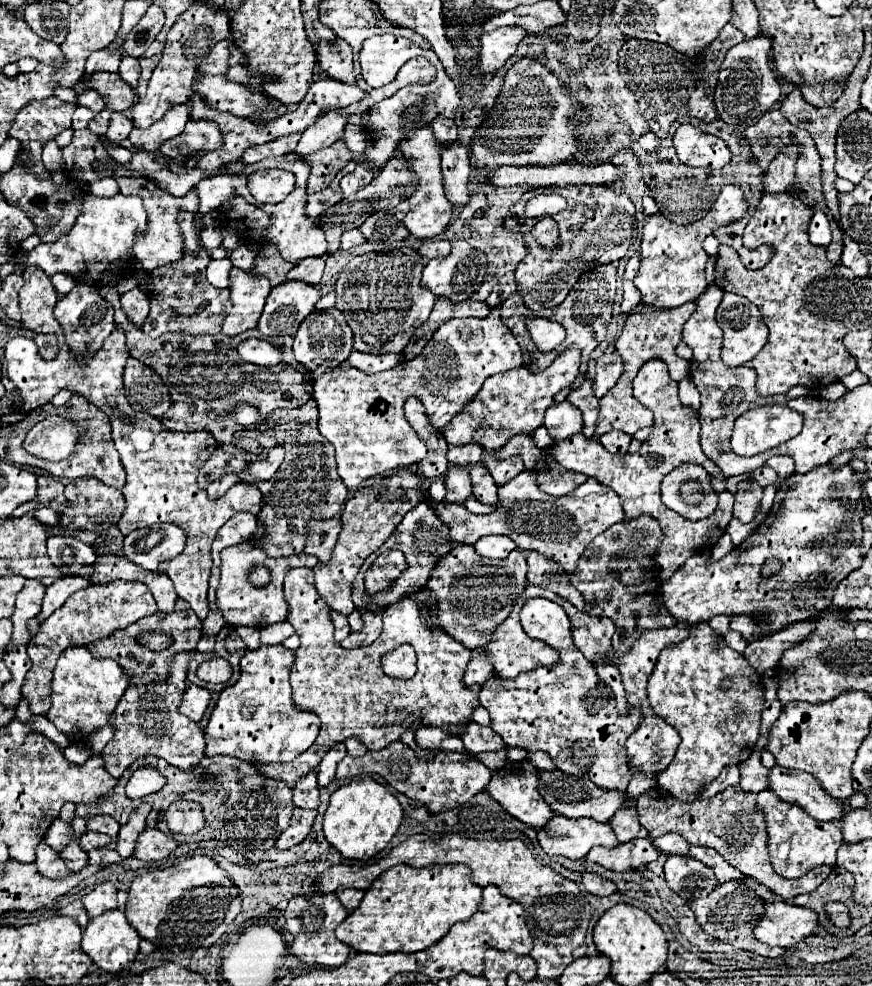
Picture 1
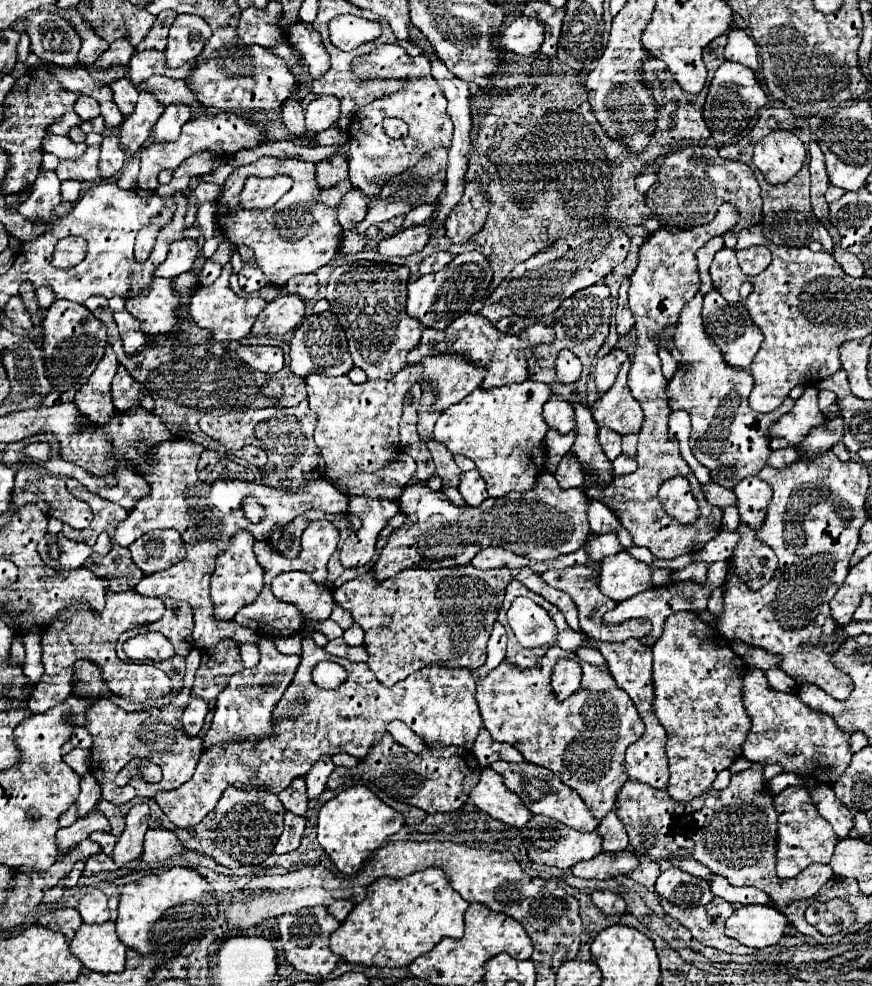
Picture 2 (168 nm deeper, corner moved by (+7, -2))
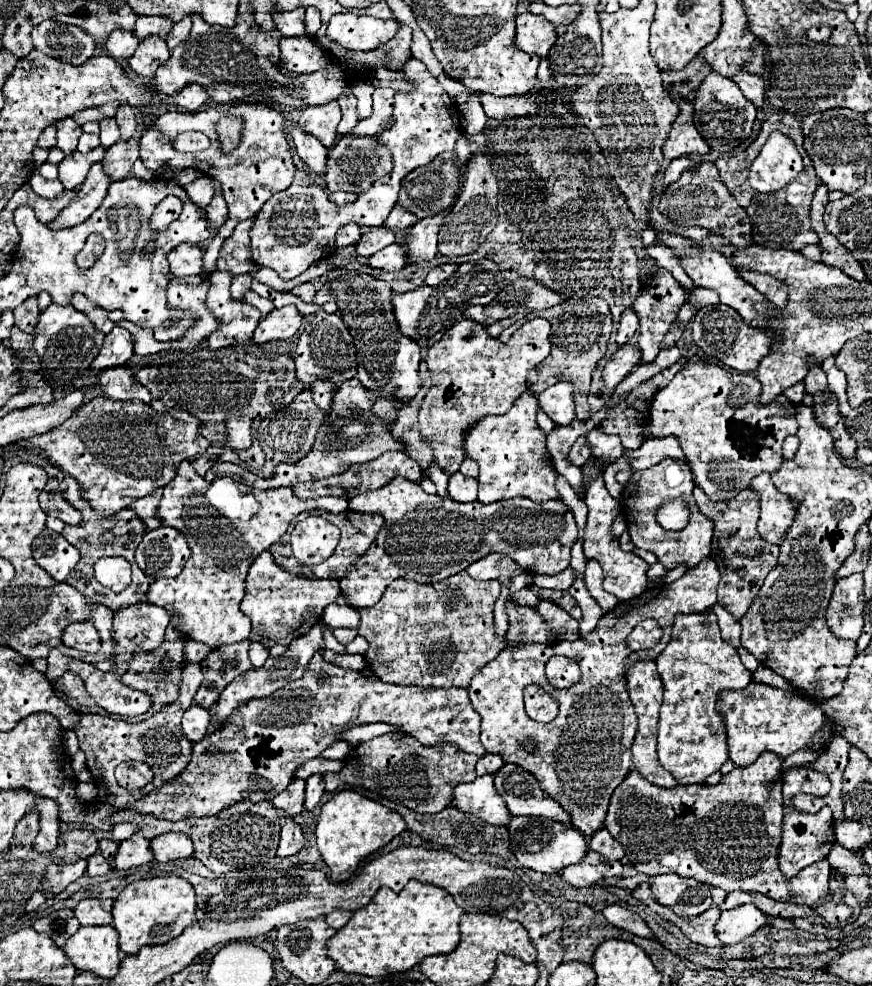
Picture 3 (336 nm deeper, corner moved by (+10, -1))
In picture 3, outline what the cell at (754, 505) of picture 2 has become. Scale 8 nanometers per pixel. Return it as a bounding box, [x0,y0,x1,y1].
[750,473,798,545]

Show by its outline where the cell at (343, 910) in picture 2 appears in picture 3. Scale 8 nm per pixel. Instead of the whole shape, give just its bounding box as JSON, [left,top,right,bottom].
[326,909,352,929]

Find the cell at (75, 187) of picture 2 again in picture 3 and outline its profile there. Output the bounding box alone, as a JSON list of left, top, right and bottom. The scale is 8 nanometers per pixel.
[30,173,64,197]

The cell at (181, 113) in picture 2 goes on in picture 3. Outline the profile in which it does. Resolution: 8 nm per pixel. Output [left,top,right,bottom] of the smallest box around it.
[174,85,210,111]

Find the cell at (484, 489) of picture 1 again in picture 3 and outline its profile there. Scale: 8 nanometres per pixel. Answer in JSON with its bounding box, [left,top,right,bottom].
[448,473,478,503]

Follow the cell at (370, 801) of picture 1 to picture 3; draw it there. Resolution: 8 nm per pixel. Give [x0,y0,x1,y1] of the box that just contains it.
[316,791,406,883]

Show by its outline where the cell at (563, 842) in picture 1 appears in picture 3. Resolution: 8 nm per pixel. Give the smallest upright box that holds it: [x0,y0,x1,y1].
[508,817,588,873]

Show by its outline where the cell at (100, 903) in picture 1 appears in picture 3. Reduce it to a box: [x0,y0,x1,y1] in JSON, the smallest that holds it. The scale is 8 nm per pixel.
[74,899,112,925]

